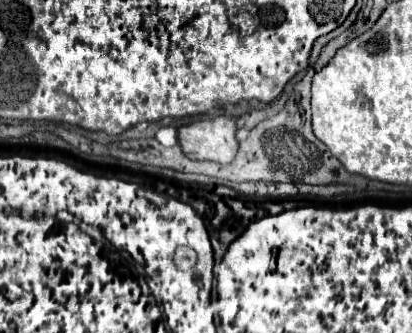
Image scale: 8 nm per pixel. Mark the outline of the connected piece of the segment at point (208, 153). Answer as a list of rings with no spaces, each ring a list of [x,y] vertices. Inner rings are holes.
[[[215,117],[179,127],[179,143],[189,159],[231,163],[239,151],[237,117]]]

